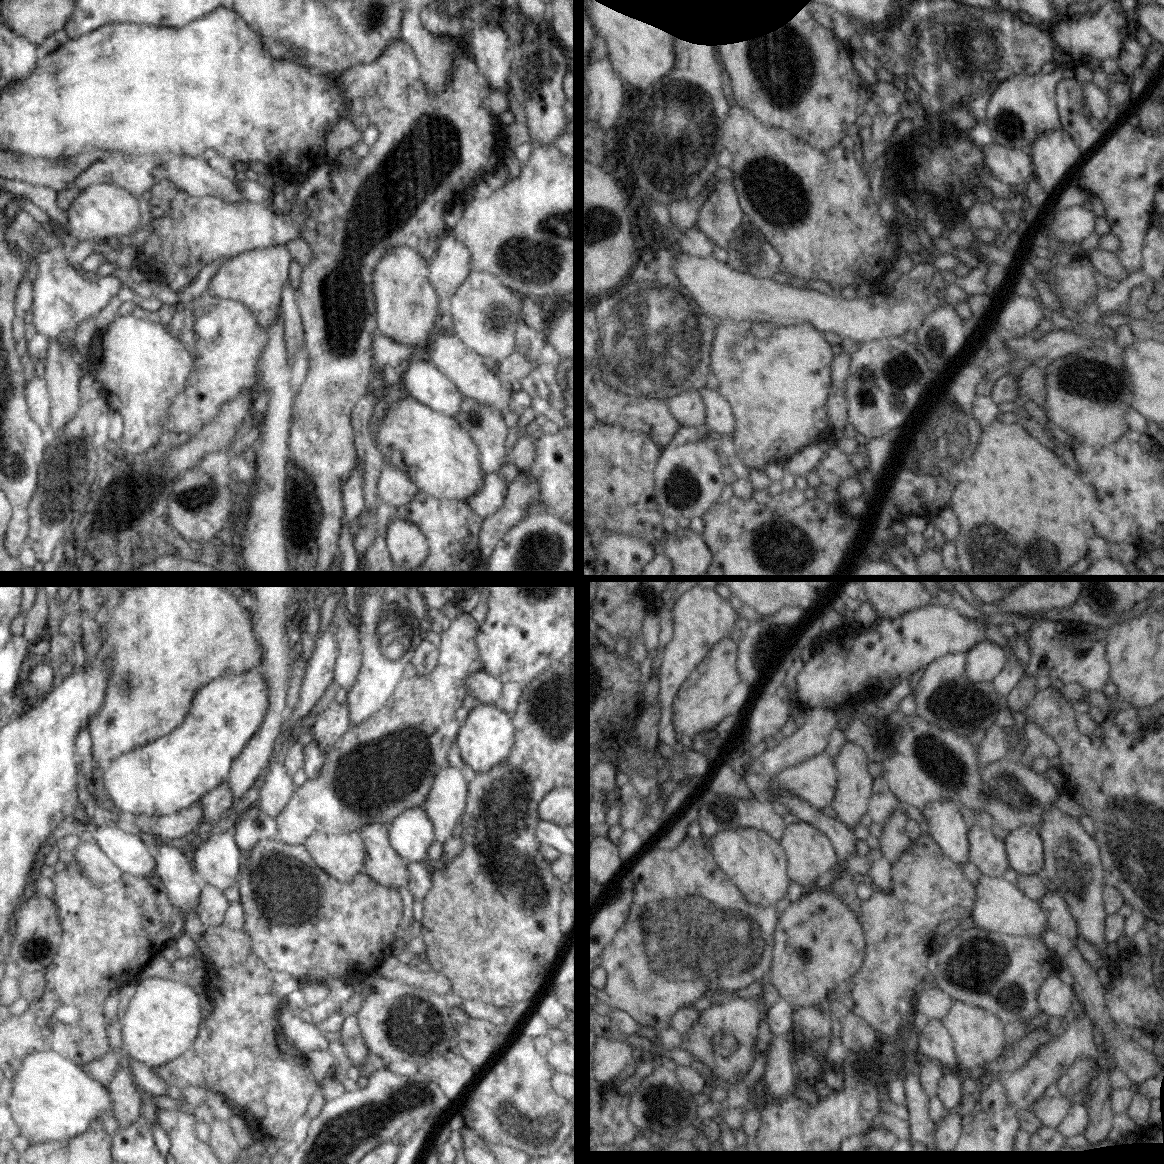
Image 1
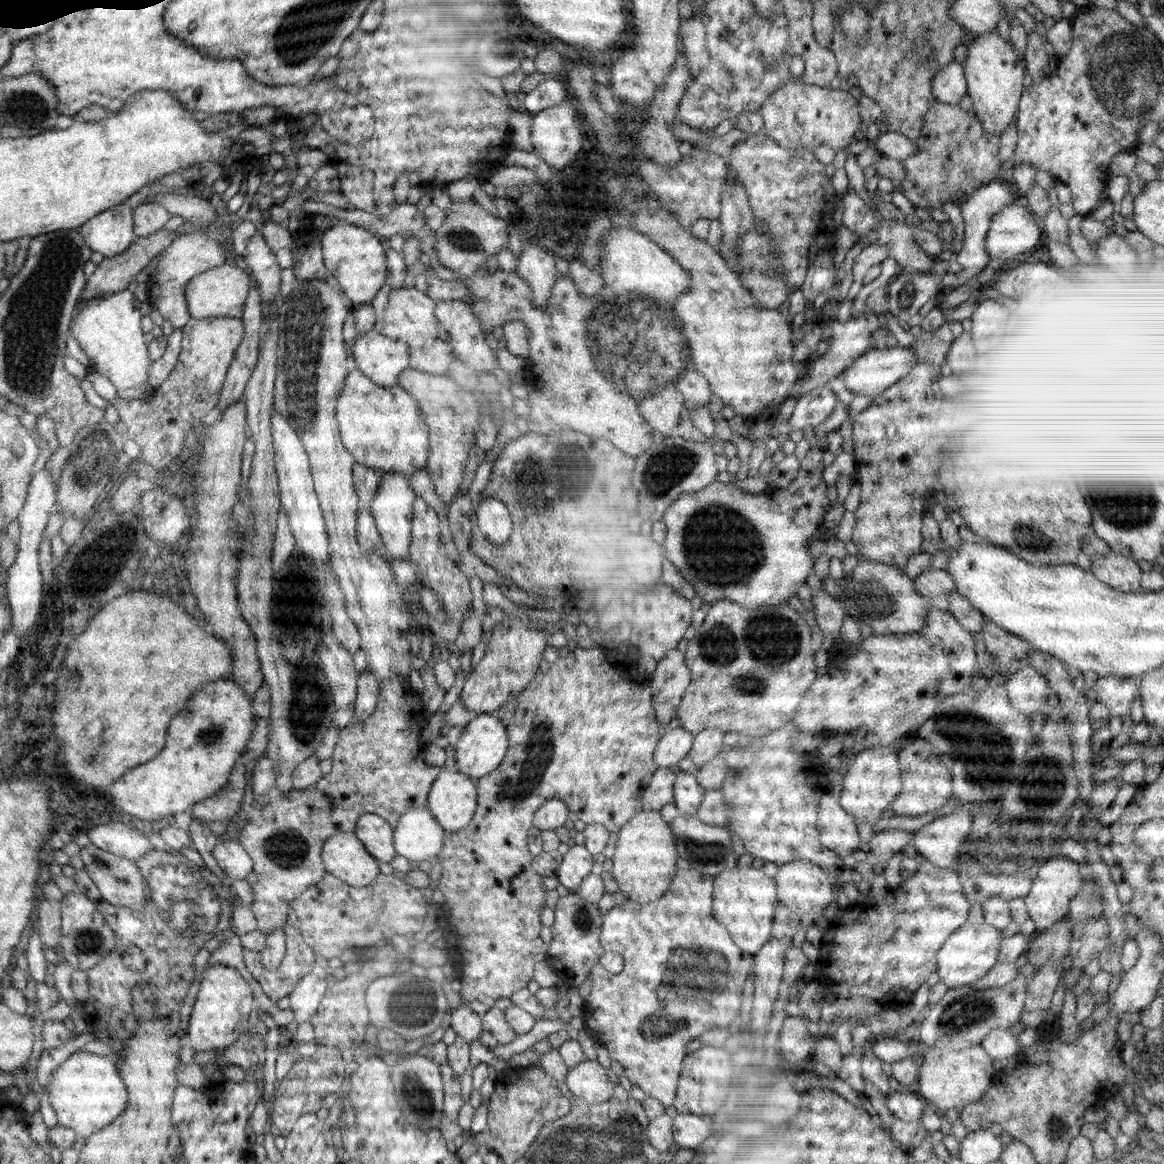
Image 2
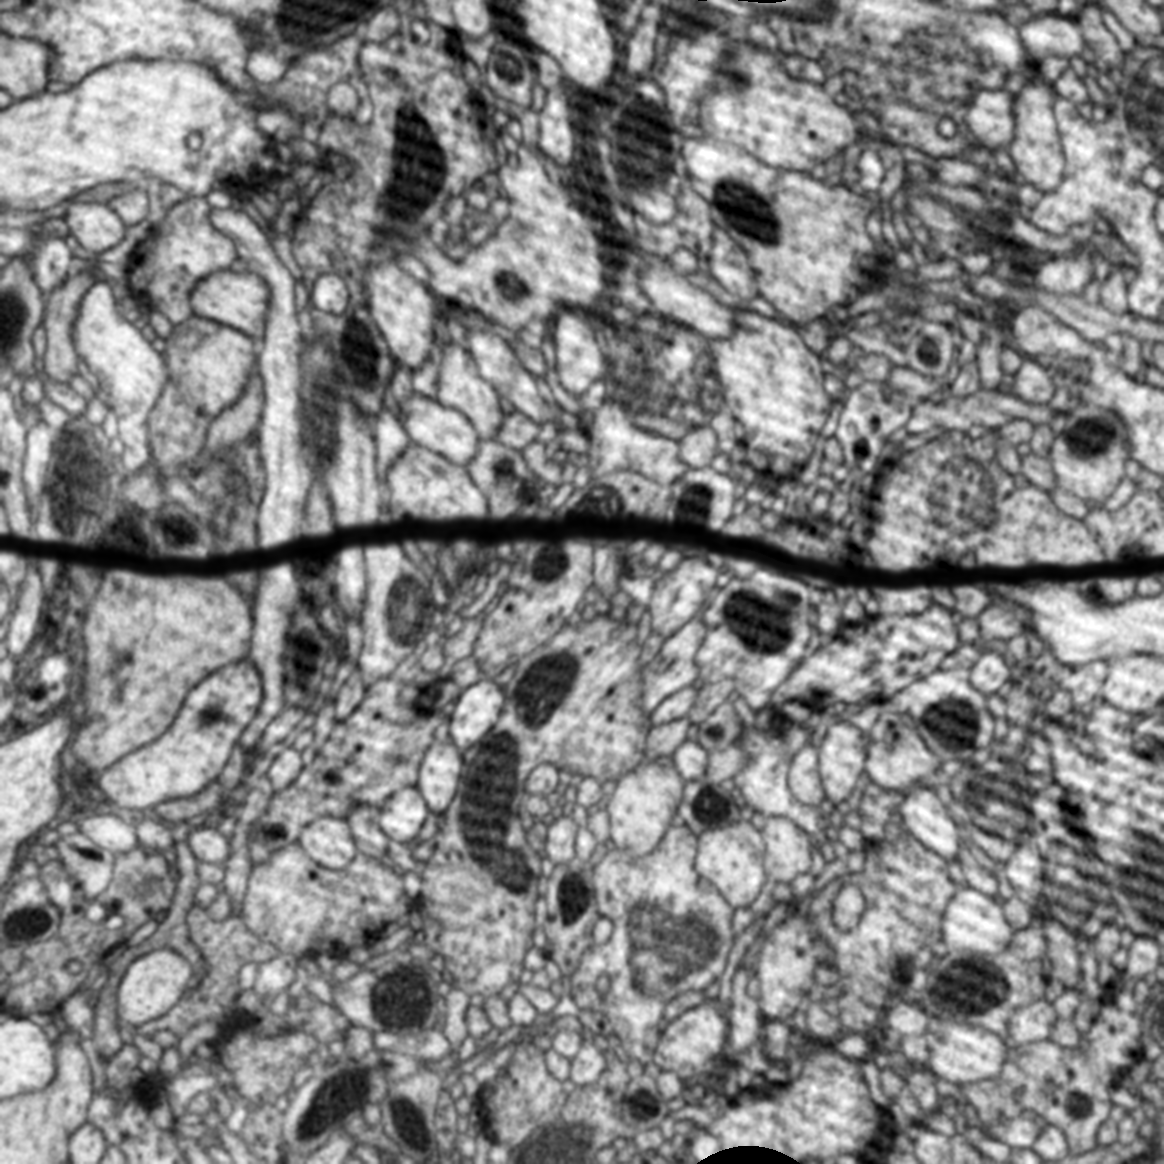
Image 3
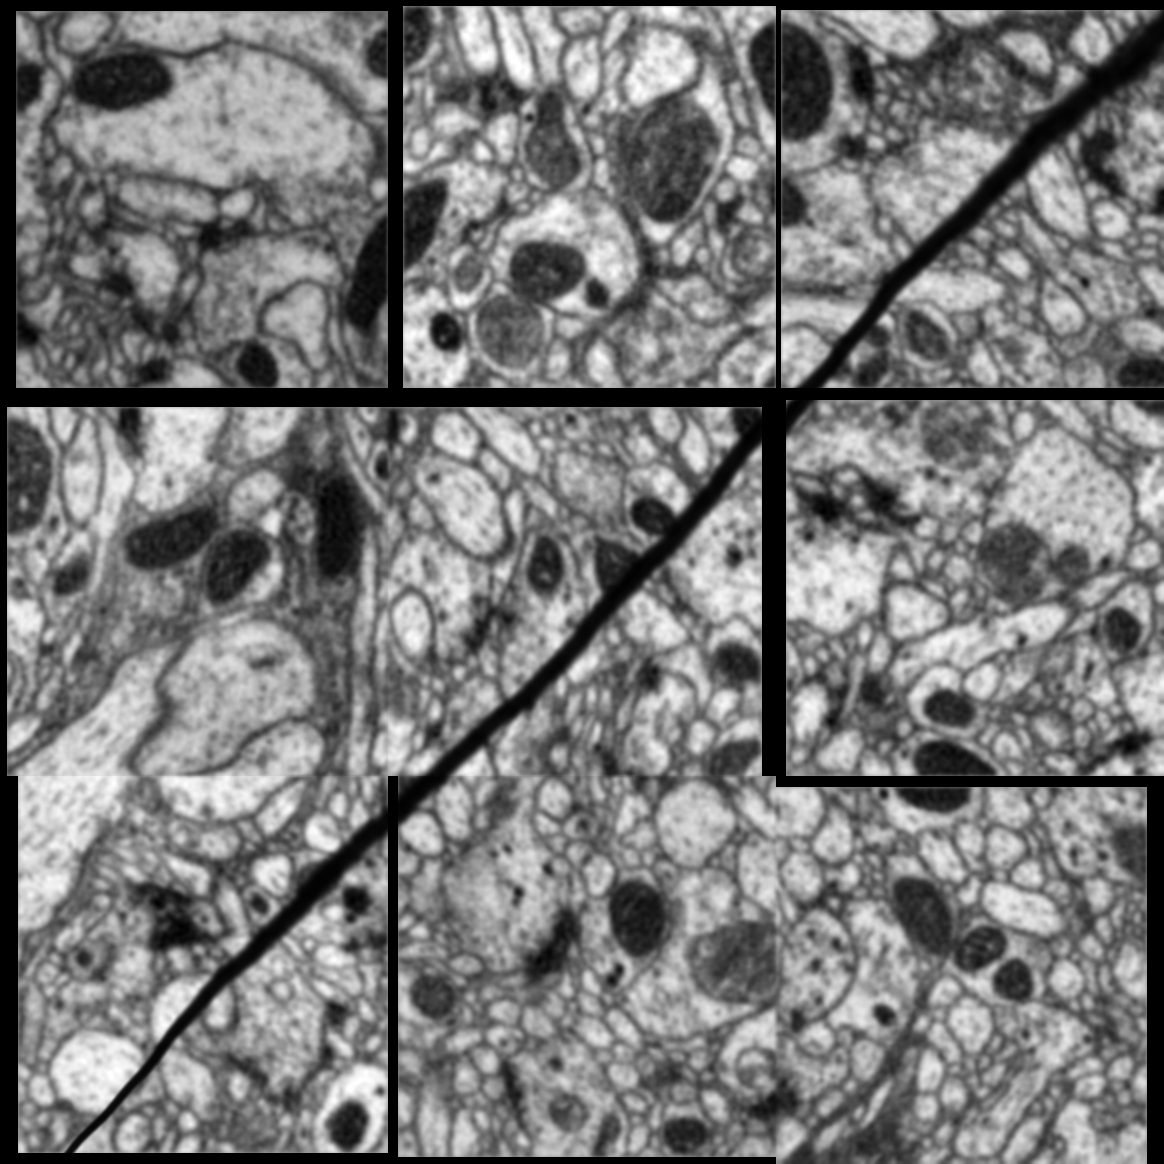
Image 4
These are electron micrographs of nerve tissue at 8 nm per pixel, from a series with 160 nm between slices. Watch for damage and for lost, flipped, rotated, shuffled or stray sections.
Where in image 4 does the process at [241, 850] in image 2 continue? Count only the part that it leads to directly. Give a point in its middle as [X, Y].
[272, 873]

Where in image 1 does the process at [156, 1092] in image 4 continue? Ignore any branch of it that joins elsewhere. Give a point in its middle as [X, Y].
[127, 1102]

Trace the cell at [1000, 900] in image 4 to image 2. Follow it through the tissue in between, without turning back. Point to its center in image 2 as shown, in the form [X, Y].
[971, 951]

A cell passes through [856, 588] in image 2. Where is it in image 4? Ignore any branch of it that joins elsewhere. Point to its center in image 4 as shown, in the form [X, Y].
[910, 613]

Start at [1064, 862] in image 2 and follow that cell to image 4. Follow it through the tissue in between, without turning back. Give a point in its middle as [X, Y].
[1005, 848]

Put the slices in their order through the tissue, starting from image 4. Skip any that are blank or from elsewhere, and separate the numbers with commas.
4, 1, 3, 2

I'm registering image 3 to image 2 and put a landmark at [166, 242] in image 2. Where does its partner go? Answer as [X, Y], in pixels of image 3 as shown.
[147, 232]

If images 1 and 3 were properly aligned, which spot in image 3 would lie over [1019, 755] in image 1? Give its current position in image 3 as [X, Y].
[1016, 771]

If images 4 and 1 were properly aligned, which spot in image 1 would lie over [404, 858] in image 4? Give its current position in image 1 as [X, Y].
[399, 872]

